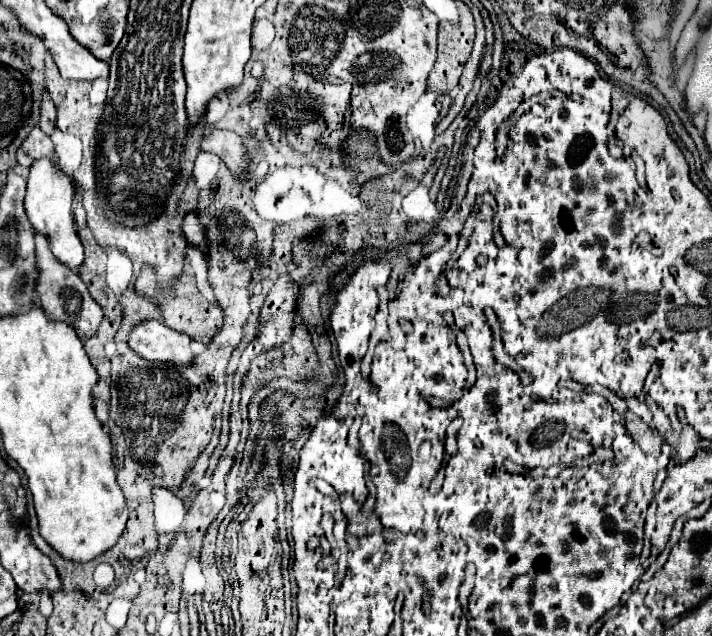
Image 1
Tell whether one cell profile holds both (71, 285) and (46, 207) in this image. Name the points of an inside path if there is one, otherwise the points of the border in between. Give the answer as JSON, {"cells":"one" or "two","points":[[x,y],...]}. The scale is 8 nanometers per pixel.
{"cells":"two","points":[[35,231],[41,232],[41,235],[48,239],[52,254],[61,263],[66,264],[73,271],[78,271]]}

